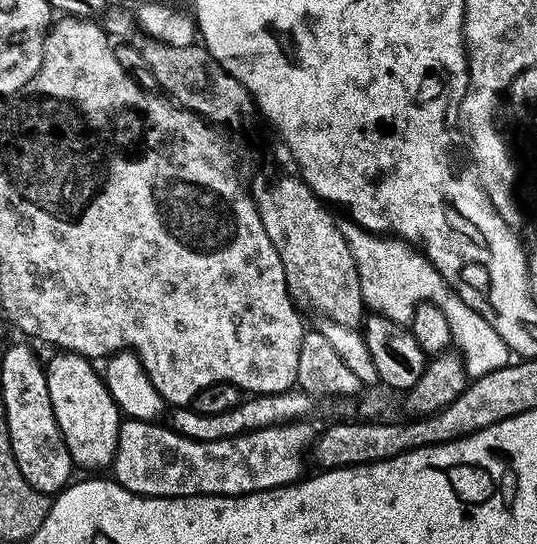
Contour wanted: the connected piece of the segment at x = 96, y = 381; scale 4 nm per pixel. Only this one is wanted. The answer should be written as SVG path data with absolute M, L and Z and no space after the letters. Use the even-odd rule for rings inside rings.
M69 350L59 351L58 356L45 365L46 381L48 382L48 398L52 398L52 406L56 414L56 422L62 431L64 442L70 451L70 459L75 465L82 468L106 468L114 463L116 446L118 445L118 425L120 413L112 394L108 394L106 382L102 379L99 369L93 368L91 361L85 356L79 356L77 352Z

